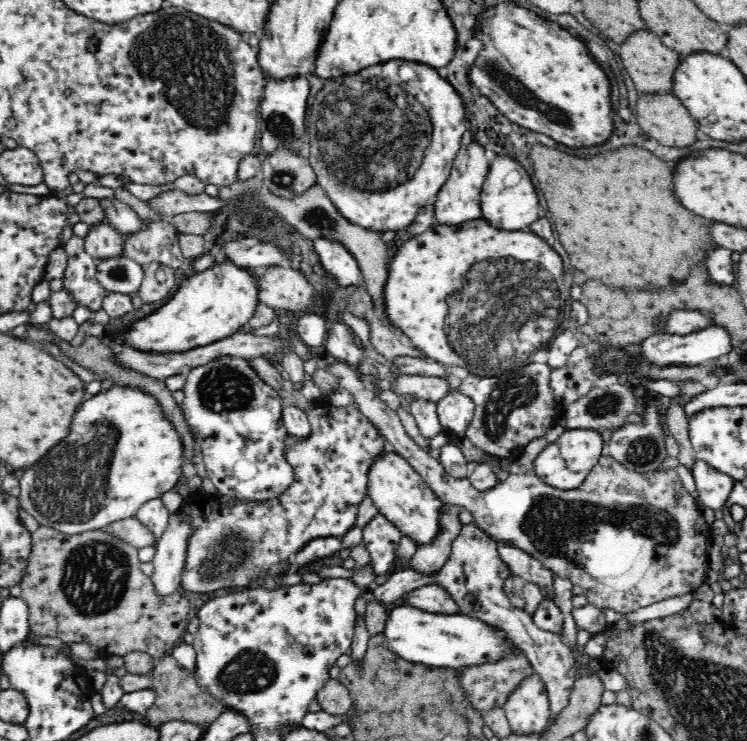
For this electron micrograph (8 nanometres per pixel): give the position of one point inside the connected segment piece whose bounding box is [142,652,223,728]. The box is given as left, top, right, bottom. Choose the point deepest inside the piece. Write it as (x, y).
(178, 697)

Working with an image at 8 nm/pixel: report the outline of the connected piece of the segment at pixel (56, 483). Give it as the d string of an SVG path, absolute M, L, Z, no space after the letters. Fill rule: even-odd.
M114 387L107 391L101 390L95 395L87 395L78 404L78 408L74 412L74 418L70 422L70 432L68 432L68 436L64 440L60 440L56 446L52 446L44 456L40 456L38 460L34 461L32 466L26 466L26 468L19 471L19 501L21 508L28 512L30 516L33 516L40 525L69 535L108 527L109 524L118 522L118 520L137 516L138 509L145 502L154 500L154 498L162 496L164 492L171 490L177 484L181 475L184 474L181 454L182 447L180 447L179 435L174 431L174 427L162 417L162 411L156 405L154 398L146 395L144 391L140 392L128 387Z

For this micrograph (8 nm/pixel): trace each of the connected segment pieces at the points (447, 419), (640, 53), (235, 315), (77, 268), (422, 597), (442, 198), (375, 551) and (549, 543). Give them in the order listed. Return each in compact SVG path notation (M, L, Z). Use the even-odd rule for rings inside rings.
M451 389L435 405L438 420L447 433L452 434L454 437L462 435L466 430L466 424L470 422L474 403L462 395L458 389Z
M646 28L635 29L620 42L620 58L624 72L632 78L638 92L668 92L670 78L678 66L680 54L666 46L659 36Z
M220 259L213 269L185 277L176 294L166 304L132 322L124 334L124 346L146 355L174 355L193 351L238 333L252 317L256 305L254 276Z
M73 235L62 245L67 256L67 267L62 276L63 291L74 306L84 306L92 313L103 308L108 292L97 282L97 259L86 249L84 237Z
M422 585L418 588L412 588L405 593L404 602L416 608L426 610L426 612L458 613L458 605L448 594L448 591L440 585Z
M466 144L462 145L462 150L458 152L453 162L453 168L464 176L450 176L446 180L446 184L441 187L438 200L436 200L436 222L439 225L454 227L462 222L480 218L480 192L482 192L484 180L488 178L490 172L491 158L476 144L470 144L466 150L464 148L466 148Z
M380 512L363 527L364 546L370 553L376 577L394 569L401 535L401 530Z
M338 361L330 364L326 369L330 370L339 379L342 387L348 389L355 396L359 411L370 422L373 422L374 428L378 430L386 446L406 457L406 460L409 460L409 463L421 473L428 486L443 503L451 502L452 504L458 504L460 508L467 508L474 515L477 526L485 533L495 539L509 540L518 548L533 554L546 568L553 570L559 577L570 579L573 584L580 585L585 590L590 603L597 604L602 609L605 607L612 608L619 613L624 612L624 610L636 610L636 608L650 606L688 592L696 592L704 584L706 573L710 570L709 551L718 546L719 540L712 533L710 525L702 517L701 507L686 491L682 481L680 481L680 477L673 470L656 470L645 473L630 471L624 468L613 456L603 452L598 459L598 464L592 467L582 484L578 485L578 488L565 491L548 486L531 472L530 474L505 475L504 479L494 488L487 491L478 490L468 476L462 478L452 476L446 472L439 459L430 457L428 452L416 444L406 433L398 413L390 409L380 397L366 389L361 379L358 378L358 374L349 364ZM636 508L638 508L638 530L636 530L636 534L638 534L638 538L650 538L652 546L656 546L656 554L652 550L652 562L644 568L644 572L640 572L640 568L636 568L638 570L636 574L640 574L640 578L634 582L634 586L632 586L632 580L630 580L628 590L604 586L600 578L594 578L592 574L588 574L584 568L580 568L576 562L572 562L572 558L562 550L562 542L566 542L566 538L564 538L566 532L568 532L568 538L570 538L572 532L576 536L578 534L582 536L582 534L588 534L588 532L596 532L598 524L626 526L628 530L634 530L636 528Z

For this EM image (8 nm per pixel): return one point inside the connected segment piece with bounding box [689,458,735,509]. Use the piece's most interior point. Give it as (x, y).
(713, 487)

